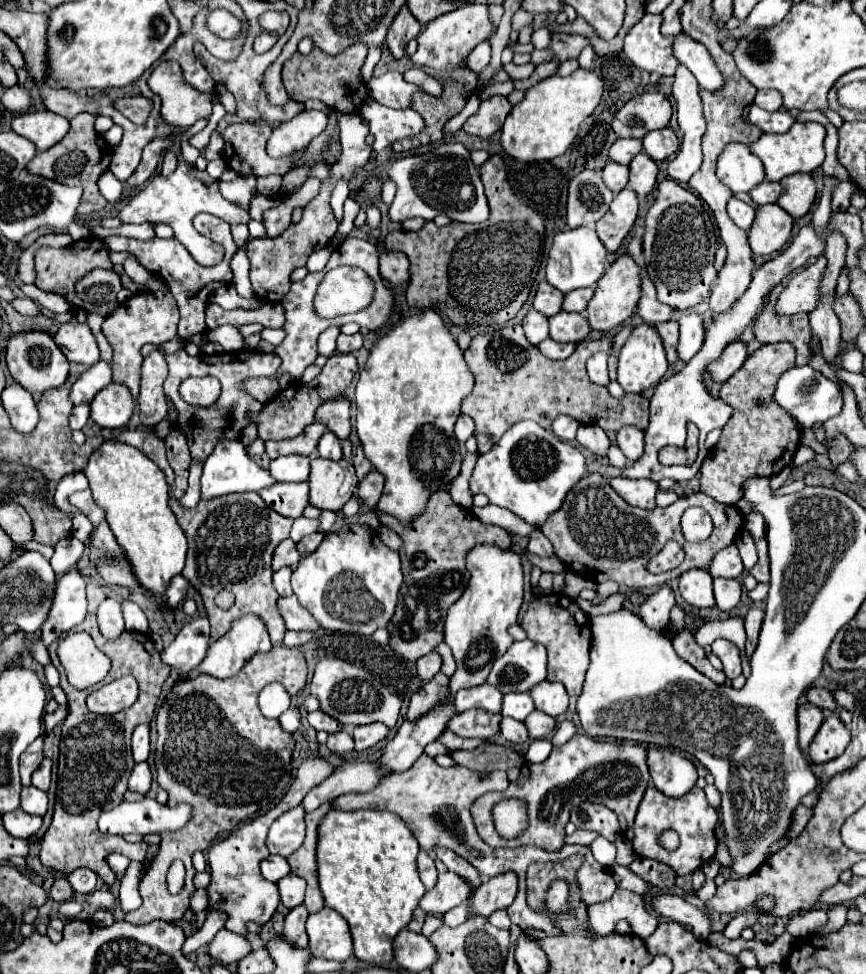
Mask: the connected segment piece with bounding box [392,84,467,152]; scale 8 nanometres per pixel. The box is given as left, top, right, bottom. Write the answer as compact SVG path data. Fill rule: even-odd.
M459 84L445 86L443 94L439 98L419 92L419 96L415 96L415 104L411 104L411 108L423 116L425 128L423 128L423 132L419 132L419 136L413 136L411 140L397 140L392 145L394 152L407 152L407 150L419 148L423 144L441 140L445 124L463 110L465 102L467 102L467 96Z

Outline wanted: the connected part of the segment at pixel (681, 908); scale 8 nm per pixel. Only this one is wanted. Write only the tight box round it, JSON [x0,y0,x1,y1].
[651,894,711,940]

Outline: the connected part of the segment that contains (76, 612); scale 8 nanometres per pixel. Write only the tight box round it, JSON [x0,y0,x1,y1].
[41,568,87,647]

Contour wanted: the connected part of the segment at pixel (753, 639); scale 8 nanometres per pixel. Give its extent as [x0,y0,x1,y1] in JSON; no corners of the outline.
[743,608,763,656]

